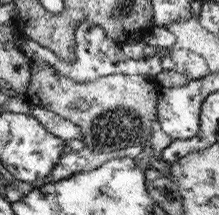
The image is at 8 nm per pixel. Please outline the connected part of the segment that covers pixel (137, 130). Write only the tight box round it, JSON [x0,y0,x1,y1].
[24,62,158,154]

